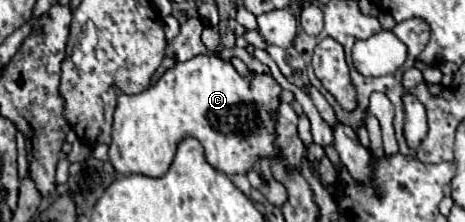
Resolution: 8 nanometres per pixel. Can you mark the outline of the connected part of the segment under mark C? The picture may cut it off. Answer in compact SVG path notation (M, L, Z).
M199 55L177 63L149 89L137 95L119 95L109 161L119 173L161 177L173 161L177 143L183 137L197 137L215 169L227 175L247 173L259 157L275 155L271 111L279 105L279 93L281 85L271 75L257 75L257 83L247 81L221 57Z

